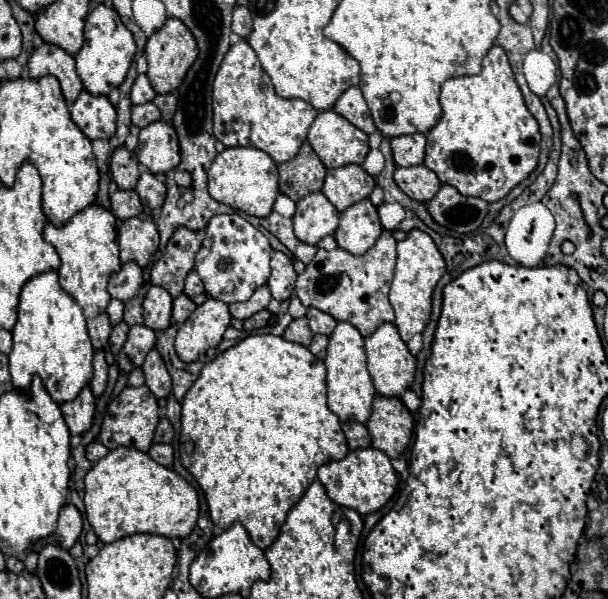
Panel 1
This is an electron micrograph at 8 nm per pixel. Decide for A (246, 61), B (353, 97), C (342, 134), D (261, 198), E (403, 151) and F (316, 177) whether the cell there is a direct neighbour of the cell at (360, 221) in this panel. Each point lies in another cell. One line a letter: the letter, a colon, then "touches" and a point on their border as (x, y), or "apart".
A: apart
B: apart
C: apart
D: apart
E: apart
F: apart

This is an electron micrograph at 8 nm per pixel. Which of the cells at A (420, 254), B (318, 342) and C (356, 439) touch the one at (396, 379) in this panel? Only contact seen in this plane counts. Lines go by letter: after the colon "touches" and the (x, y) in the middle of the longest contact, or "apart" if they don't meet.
A: touches (399, 333)
B: apart
C: apart

